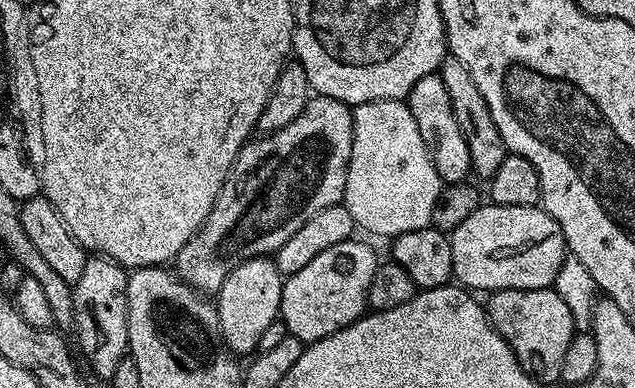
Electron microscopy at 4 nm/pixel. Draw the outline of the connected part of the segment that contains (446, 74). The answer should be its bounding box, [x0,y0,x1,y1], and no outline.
[437,54,509,181]

